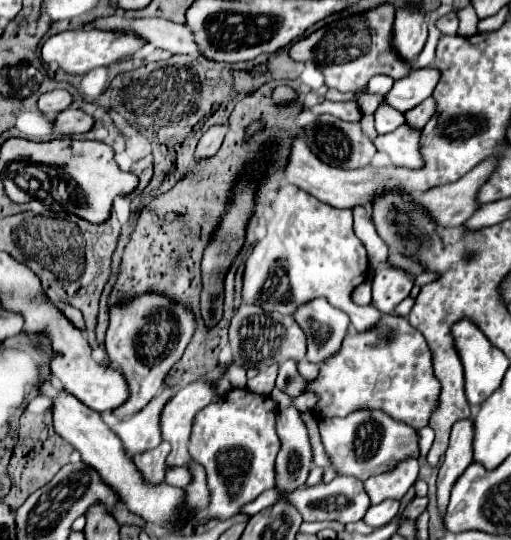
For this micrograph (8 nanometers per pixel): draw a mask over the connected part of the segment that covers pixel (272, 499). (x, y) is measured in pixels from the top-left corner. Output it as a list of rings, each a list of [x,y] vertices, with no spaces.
[[[336,477],[330,483],[320,483],[314,487],[298,487],[294,491],[282,491],[278,487],[264,491],[260,497],[256,497],[252,503],[248,503],[244,507],[242,513],[248,515],[256,515],[262,509],[272,507],[272,503],[292,503],[296,509],[300,509],[300,515],[304,521],[338,521],[338,523],[352,523],[352,521],[360,521],[366,513],[366,509],[370,507],[370,499],[368,493],[364,491],[364,483],[356,477]]]

